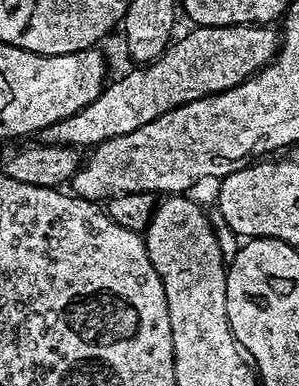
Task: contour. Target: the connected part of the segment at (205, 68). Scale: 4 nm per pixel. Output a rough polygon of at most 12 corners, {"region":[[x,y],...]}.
{"region":[[270,24],[194,26],[37,131],[93,148],[236,88],[278,55]]}

